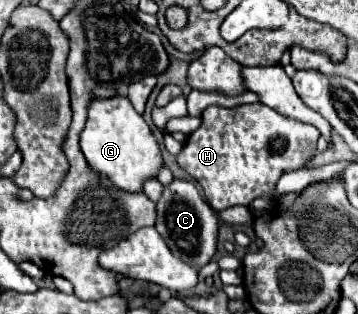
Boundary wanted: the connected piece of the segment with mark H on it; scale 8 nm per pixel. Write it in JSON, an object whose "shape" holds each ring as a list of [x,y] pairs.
{"shape":[[[244,103],[232,109],[206,107],[202,125],[188,135],[178,165],[200,183],[206,201],[214,211],[234,205],[248,207],[258,197],[276,193],[276,183],[286,171],[306,169],[318,141],[318,129],[278,115],[264,103]]]}

